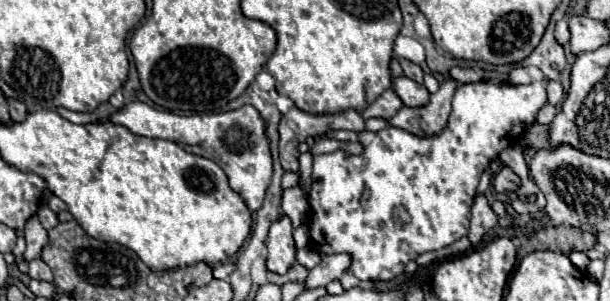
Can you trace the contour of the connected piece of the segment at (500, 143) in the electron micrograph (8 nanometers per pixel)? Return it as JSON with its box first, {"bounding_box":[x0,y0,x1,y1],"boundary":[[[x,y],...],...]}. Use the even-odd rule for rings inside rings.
{"bounding_box":[309,82,547,280],"boundary":[[[477,82],[477,84],[463,84],[461,88],[455,90],[455,96],[453,96],[453,110],[451,110],[451,116],[449,116],[449,124],[447,128],[439,134],[439,136],[431,136],[431,138],[417,138],[415,134],[409,134],[401,128],[385,128],[381,132],[363,132],[359,134],[359,142],[363,144],[363,154],[357,158],[357,156],[351,156],[343,150],[337,150],[333,154],[319,154],[313,158],[313,186],[311,186],[311,220],[309,220],[309,238],[311,238],[311,244],[315,246],[315,250],[319,254],[337,254],[337,252],[347,252],[353,256],[351,260],[351,268],[349,272],[355,274],[359,280],[377,280],[377,278],[385,278],[385,280],[391,280],[395,276],[399,276],[407,262],[415,260],[419,254],[423,252],[429,252],[429,250],[441,250],[449,244],[453,244],[455,240],[459,240],[461,236],[467,236],[467,230],[469,230],[469,210],[471,210],[471,204],[473,204],[473,196],[475,196],[475,188],[477,188],[477,182],[481,178],[481,174],[485,172],[485,168],[489,166],[491,160],[495,160],[507,146],[511,146],[511,142],[517,138],[523,136],[523,132],[527,130],[527,126],[535,120],[535,114],[541,106],[547,104],[547,94],[545,94],[545,86],[547,82],[531,82],[529,86],[517,86],[517,84],[507,84],[507,86],[495,86],[491,82]]]}

